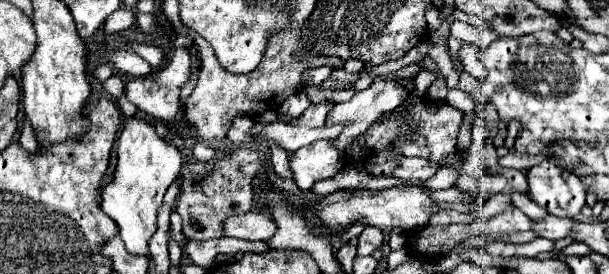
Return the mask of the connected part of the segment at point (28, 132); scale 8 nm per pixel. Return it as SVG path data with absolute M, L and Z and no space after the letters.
M24 122L22 134L20 134L20 146L22 146L24 150L32 152L32 154L40 150L40 148L38 148L38 142L36 142L36 138L34 138L34 128L32 128L28 122Z

